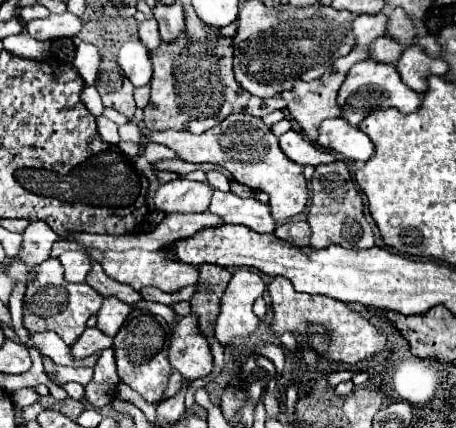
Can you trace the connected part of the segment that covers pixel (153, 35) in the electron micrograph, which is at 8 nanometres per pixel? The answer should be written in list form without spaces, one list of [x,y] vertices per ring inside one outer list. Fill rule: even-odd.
[[[145,20],[145,22],[141,22],[139,38],[141,38],[141,42],[147,46],[149,52],[153,52],[155,48],[159,48],[161,36],[159,36],[159,30],[157,30],[157,22],[155,22],[155,20]]]

